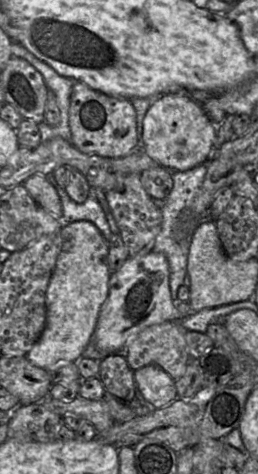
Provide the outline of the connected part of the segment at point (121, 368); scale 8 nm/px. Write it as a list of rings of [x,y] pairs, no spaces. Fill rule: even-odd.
[[[109,354],[100,360],[99,379],[107,393],[123,402],[131,402],[135,396],[134,370],[126,357]]]

